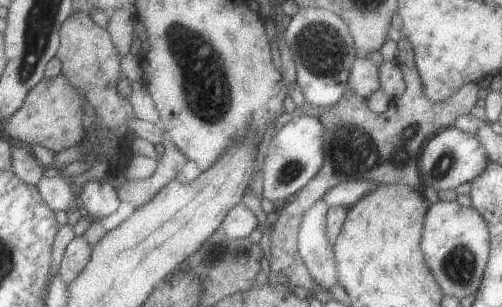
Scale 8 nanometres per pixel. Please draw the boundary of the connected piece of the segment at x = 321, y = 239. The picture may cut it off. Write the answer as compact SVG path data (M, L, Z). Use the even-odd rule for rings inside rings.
M315 201L313 207L303 213L297 240L299 254L314 283L330 291L338 281L333 245L327 237L328 209L325 201Z

